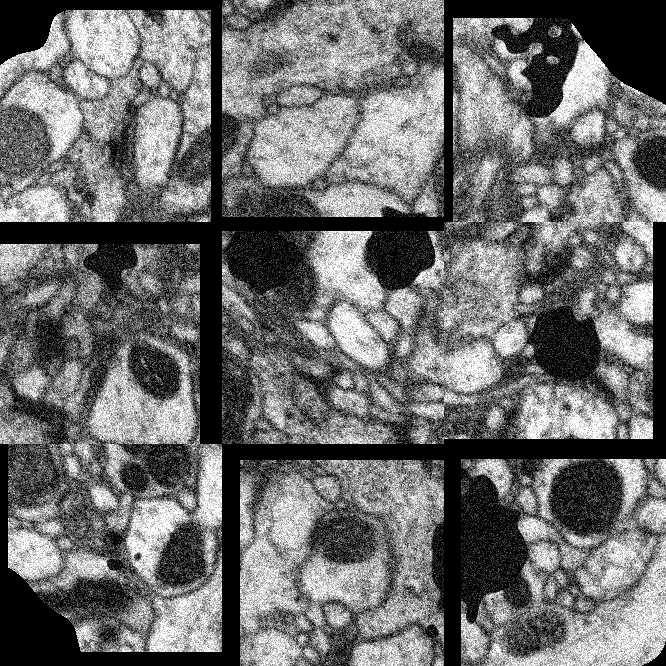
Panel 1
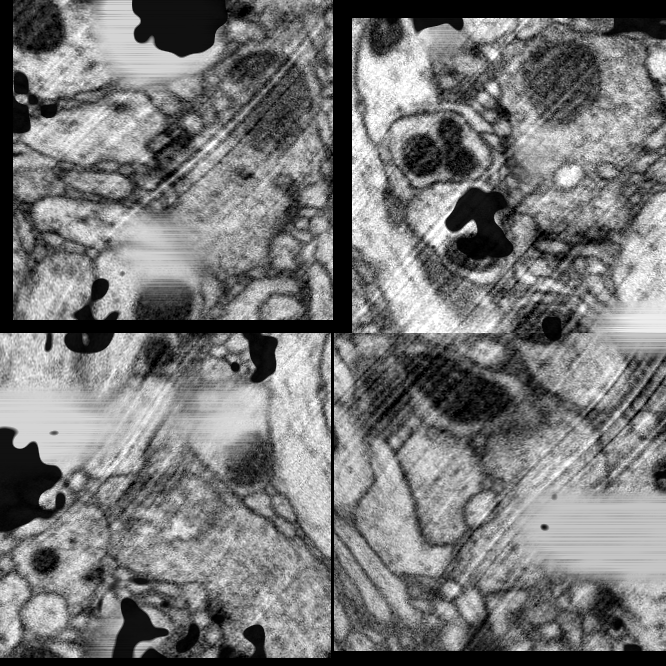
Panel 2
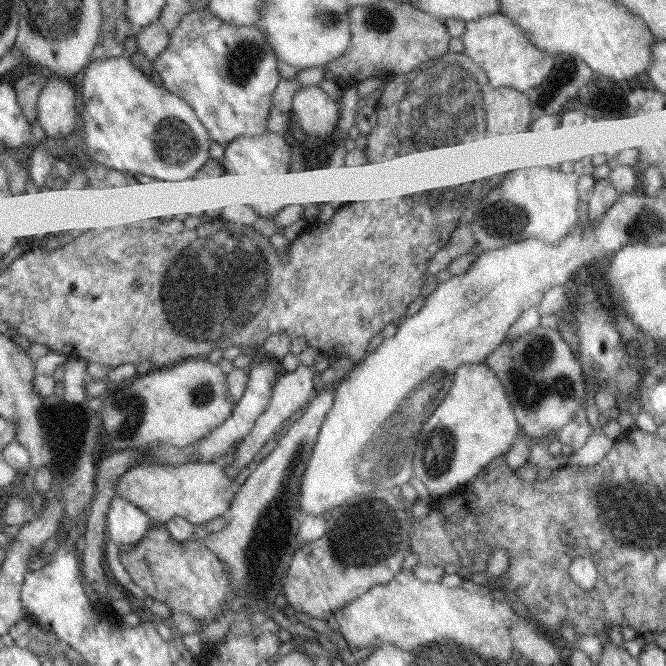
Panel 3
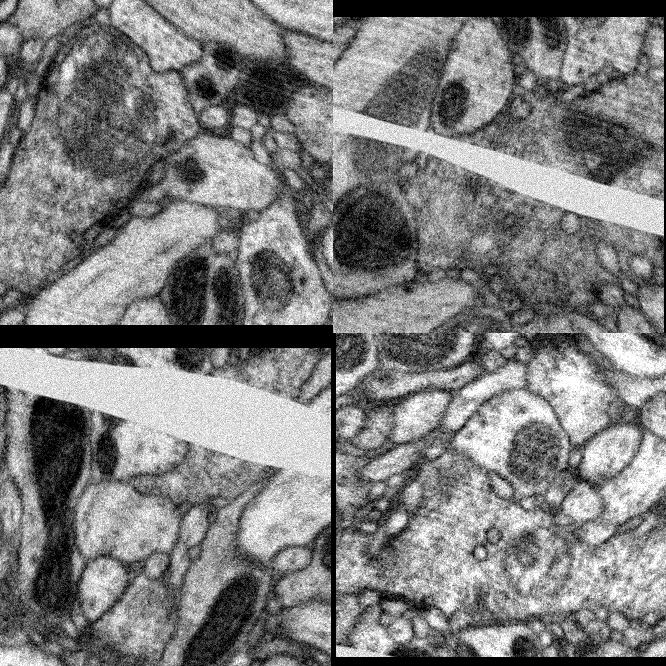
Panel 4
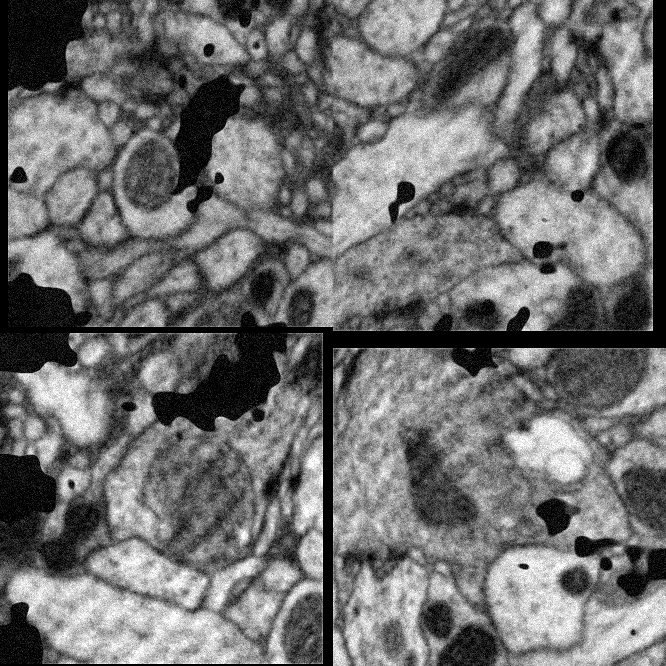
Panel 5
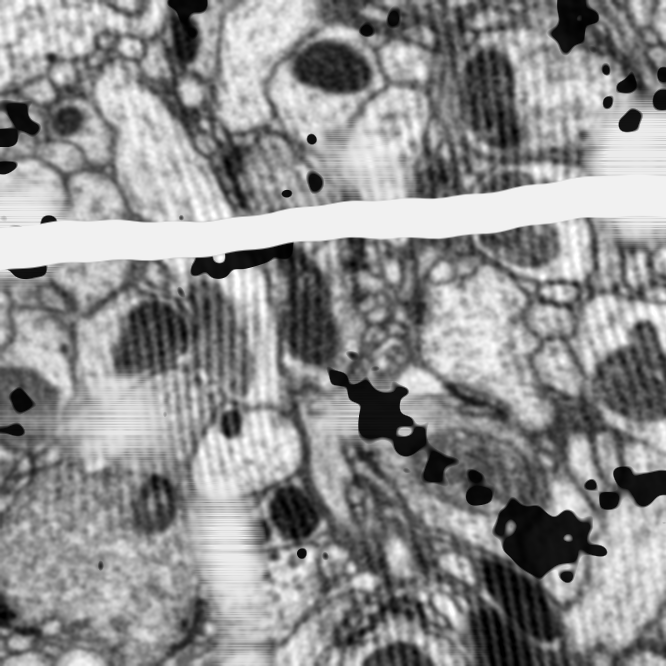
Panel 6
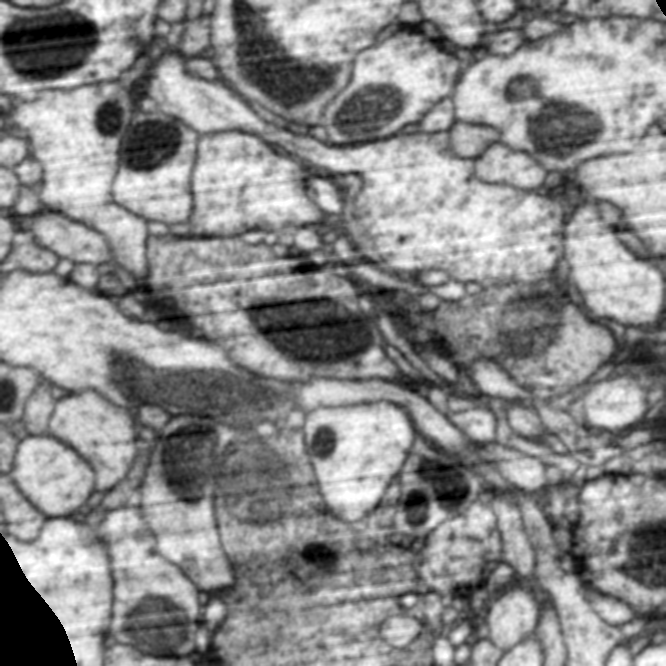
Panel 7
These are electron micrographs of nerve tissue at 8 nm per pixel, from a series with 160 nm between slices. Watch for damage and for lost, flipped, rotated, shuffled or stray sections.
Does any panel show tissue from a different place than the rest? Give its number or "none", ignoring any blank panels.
none

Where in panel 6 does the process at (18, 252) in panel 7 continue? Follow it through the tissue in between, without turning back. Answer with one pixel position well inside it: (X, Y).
(155, 64)

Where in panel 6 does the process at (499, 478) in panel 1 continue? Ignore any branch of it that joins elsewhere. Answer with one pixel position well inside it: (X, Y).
(554, 363)

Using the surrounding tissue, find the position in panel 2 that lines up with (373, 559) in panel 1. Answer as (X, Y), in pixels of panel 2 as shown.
(206, 478)

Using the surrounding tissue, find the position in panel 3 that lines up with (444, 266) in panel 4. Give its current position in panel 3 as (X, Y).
(436, 571)

